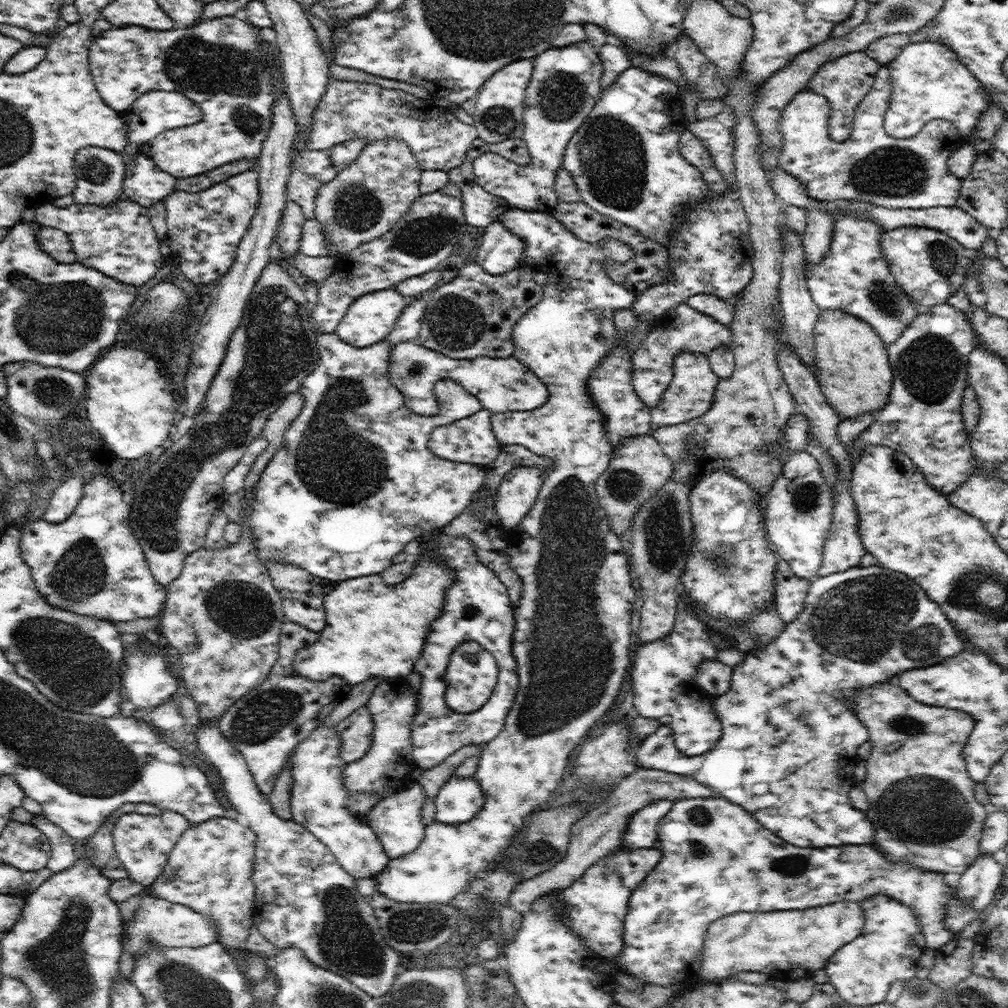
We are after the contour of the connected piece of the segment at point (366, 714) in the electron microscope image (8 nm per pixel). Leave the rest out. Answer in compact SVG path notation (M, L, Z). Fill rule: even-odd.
M366 705L352 712L351 716L339 722L334 729L342 739L340 757L346 764L366 756L366 750L372 744L373 734L373 719Z

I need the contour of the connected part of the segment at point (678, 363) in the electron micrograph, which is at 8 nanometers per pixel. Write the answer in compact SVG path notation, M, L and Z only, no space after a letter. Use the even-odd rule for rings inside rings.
M682 350L674 358L673 379L670 386L664 390L658 406L650 410L652 430L687 422L706 414L714 402L718 381L718 376L712 371L707 355Z

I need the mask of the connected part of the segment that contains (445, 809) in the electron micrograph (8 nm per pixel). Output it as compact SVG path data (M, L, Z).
M473 777L450 778L440 788L434 799L435 820L442 824L460 824L472 820L482 809L486 799L485 790Z

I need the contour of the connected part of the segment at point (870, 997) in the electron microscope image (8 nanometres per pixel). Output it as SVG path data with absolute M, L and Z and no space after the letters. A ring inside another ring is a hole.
M876 894L861 901L864 910L865 925L863 931L847 945L839 948L823 968L828 976L829 982L836 988L846 1002L856 1006L877 1005L886 1000L886 995L896 980L908 980L917 975L921 953L926 947L926 938L921 932L918 916L910 906L904 906L901 902L894 900L884 894Z

